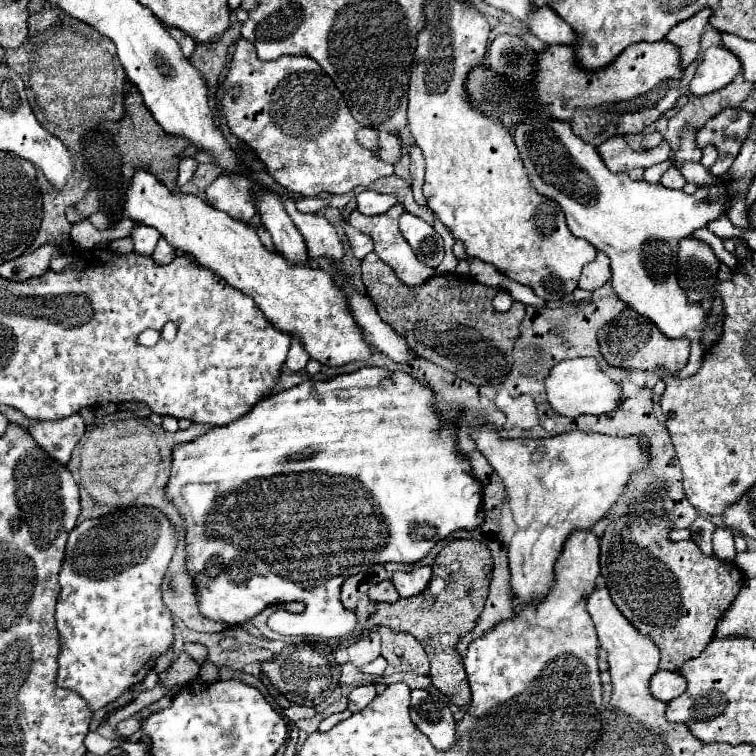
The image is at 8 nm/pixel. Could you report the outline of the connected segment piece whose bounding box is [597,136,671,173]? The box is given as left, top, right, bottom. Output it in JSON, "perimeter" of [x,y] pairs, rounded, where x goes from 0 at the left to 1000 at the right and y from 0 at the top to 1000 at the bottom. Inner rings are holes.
{"perimeter":[[[823,180],[808,181],[803,184],[798,192],[790,194],[795,210],[800,213],[800,218],[813,226],[813,229],[829,229],[832,224],[840,221],[861,221],[866,216],[882,213],[888,208],[888,192],[885,187],[874,187],[874,192],[856,197],[856,200],[837,200],[829,187]]]}

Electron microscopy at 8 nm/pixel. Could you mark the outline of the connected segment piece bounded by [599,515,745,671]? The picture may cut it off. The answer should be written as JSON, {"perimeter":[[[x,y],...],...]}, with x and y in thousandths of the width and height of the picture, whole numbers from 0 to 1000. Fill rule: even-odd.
{"perimeter":[[[845,681],[835,689],[808,687],[803,705],[795,713],[795,761],[819,808],[848,835],[864,843],[874,858],[872,885],[893,888],[911,869],[922,869],[930,856],[943,845],[951,816],[975,790],[985,771],[980,755],[967,745],[951,745],[946,737],[933,737],[919,716],[888,716],[888,687],[882,681]]]}

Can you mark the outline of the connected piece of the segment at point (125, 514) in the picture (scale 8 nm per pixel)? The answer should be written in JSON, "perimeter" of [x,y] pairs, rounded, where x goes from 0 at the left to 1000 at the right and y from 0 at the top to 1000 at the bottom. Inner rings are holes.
{"perimeter":[[[171,671],[134,687],[115,687],[91,705],[78,758],[81,784],[73,806],[81,851],[75,906],[104,917],[120,940],[157,925],[165,911],[189,901],[208,869],[229,856],[229,819],[213,792],[213,766],[229,737],[231,718],[234,705],[226,700],[218,681],[200,671]]]}

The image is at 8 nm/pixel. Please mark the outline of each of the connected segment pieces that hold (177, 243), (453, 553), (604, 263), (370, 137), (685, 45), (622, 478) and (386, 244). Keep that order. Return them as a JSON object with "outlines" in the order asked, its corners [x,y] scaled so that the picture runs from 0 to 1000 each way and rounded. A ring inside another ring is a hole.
{"outlines":[[[[179,224],[163,258],[157,287],[205,300],[226,327],[253,335],[269,353],[295,364],[303,377],[335,393],[364,435],[374,435],[374,440],[396,448],[406,470],[425,483],[451,485],[454,480],[491,475],[491,459],[478,435],[470,435],[456,393],[438,366],[427,356],[382,351],[364,332],[353,332],[327,295],[311,292],[261,258],[221,250],[216,239],[189,224]]],[[[599,713],[575,737],[575,747],[573,747],[571,766],[583,763],[589,766],[583,787],[571,786],[563,778],[560,782],[562,784],[554,784],[541,792],[528,792],[522,798],[501,798],[493,811],[493,821],[488,821],[488,829],[509,827],[509,829],[536,835],[536,837],[544,837],[546,843],[552,843],[557,848],[557,853],[562,856],[567,874],[570,874],[570,893],[567,893],[570,903],[586,919],[591,919],[597,925],[597,930],[602,930],[607,935],[612,935],[623,927],[623,914],[620,914],[620,903],[615,896],[612,872],[604,864],[602,853],[626,835],[628,821],[631,821],[634,811],[639,808],[642,792],[647,787],[649,753],[652,753],[652,737],[649,737],[647,724],[639,716]]],[[[790,335],[790,343],[771,353],[769,366],[766,366],[766,382],[787,385],[787,382],[798,380],[806,369],[808,369],[806,343],[798,335]]],[[[478,171],[475,173],[475,179],[472,179],[472,184],[475,184],[475,189],[478,192],[483,192],[485,197],[501,197],[501,184],[499,184],[499,173],[493,173],[493,171]]],[[[930,9],[925,17],[919,17],[919,22],[911,22],[909,28],[901,28],[898,33],[893,33],[882,44],[880,52],[901,62],[903,89],[911,86],[922,75],[927,46],[930,46],[933,33],[938,30],[938,22],[940,22],[940,12],[938,9]]],[[[636,560],[620,565],[620,578],[665,634],[684,705],[673,718],[679,784],[692,798],[718,790],[731,769],[731,745],[745,716],[761,700],[782,700],[821,657],[840,626],[858,615],[848,578],[808,578],[800,573],[742,573],[721,581],[663,581]]],[[[520,271],[512,282],[507,282],[507,284],[491,284],[491,287],[478,284],[475,279],[467,279],[459,292],[462,292],[470,303],[475,303],[478,308],[483,308],[483,311],[488,311],[488,313],[493,316],[493,321],[496,321],[496,335],[499,335],[509,348],[515,348],[515,351],[520,353],[522,364],[525,364],[536,377],[557,377],[557,374],[562,374],[567,366],[573,366],[575,358],[573,358],[573,356],[565,356],[565,351],[560,351],[560,348],[549,340],[544,324],[538,324],[536,313],[530,311],[530,306],[528,306],[528,287],[530,287],[530,282],[533,282],[533,274],[530,274],[530,271]]]]}

